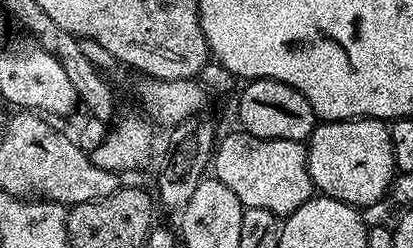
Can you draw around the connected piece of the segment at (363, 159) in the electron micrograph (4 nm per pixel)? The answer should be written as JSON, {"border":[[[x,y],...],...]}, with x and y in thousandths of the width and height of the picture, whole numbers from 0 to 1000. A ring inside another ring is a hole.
{"border":[[[789,484],[770,496],[743,569],[743,669],[758,754],[775,786],[799,790],[867,847],[886,847],[901,823],[944,786],[956,722],[961,657],[947,605],[942,500],[927,484]]]}

